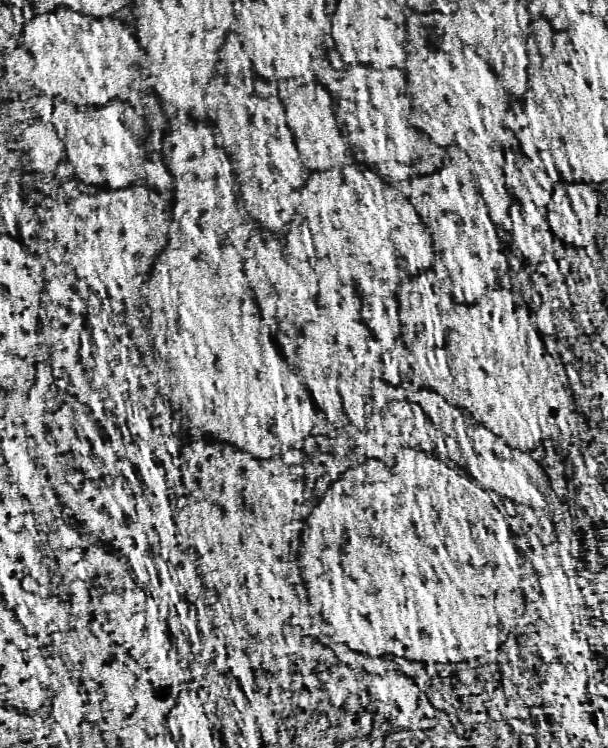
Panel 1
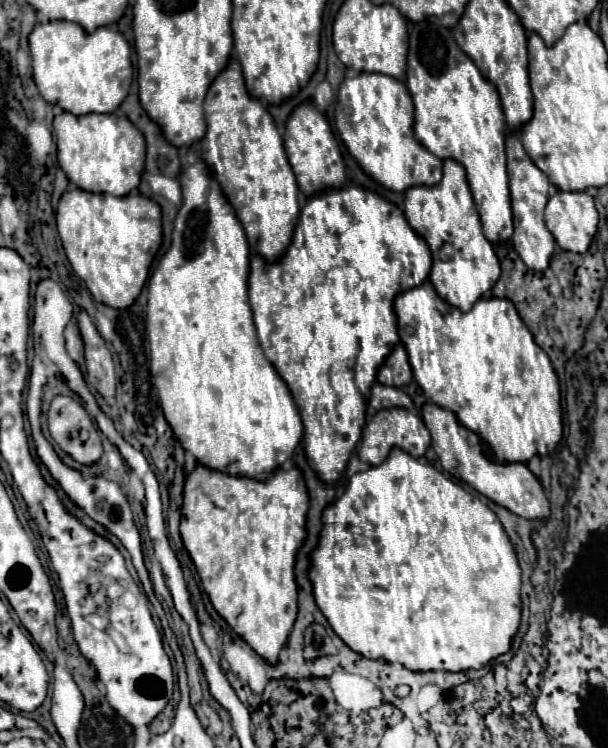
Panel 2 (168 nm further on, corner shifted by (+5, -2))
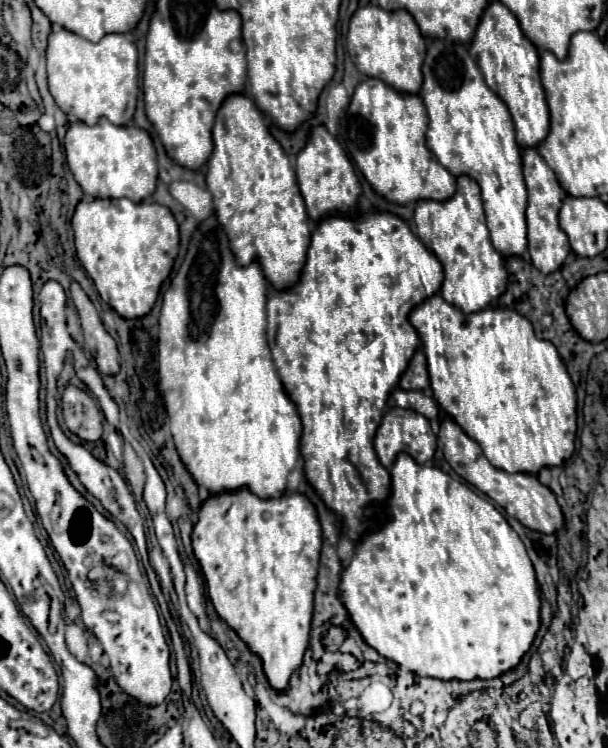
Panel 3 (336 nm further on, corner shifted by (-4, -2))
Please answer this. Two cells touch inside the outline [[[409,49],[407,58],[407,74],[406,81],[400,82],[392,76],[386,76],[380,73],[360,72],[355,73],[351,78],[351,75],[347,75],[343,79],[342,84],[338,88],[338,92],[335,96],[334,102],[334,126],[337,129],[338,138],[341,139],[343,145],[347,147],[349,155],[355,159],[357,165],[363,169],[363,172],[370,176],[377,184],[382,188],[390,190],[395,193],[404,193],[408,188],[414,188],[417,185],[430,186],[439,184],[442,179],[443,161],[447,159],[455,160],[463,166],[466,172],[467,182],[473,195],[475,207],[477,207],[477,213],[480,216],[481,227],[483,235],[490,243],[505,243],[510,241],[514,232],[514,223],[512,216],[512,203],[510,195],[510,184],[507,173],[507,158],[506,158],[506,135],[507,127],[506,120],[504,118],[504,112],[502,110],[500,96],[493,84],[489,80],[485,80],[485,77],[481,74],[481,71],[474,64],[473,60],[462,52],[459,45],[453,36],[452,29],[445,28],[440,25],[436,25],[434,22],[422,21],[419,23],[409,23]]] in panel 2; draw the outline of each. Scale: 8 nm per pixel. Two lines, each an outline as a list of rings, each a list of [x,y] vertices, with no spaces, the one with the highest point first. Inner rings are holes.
[[[430,21],[409,23],[408,36],[408,70],[405,83],[414,102],[415,138],[439,160],[451,159],[463,166],[485,238],[492,244],[510,241],[514,223],[506,165],[507,127],[500,96],[495,86],[485,80],[473,60],[459,48],[452,29]]]
[[[380,73],[347,75],[334,102],[334,126],[363,172],[382,188],[404,193],[417,185],[439,184],[443,161],[424,148],[414,134],[414,102],[405,82]]]

